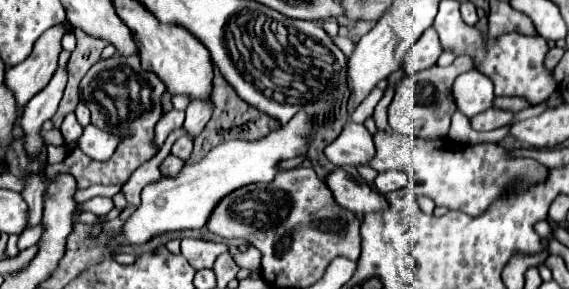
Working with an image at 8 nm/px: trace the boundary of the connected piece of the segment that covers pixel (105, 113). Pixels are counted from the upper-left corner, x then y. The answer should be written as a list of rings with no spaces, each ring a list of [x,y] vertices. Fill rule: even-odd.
[[[114,53],[110,59],[100,59],[84,75],[84,79],[80,83],[82,101],[90,109],[92,123],[96,127],[104,127],[106,131],[116,131],[118,135],[124,135],[124,131],[128,131],[128,135],[132,135],[132,139],[124,139],[124,143],[120,143],[120,147],[116,149],[116,155],[112,155],[112,159],[108,159],[108,161],[94,161],[79,148],[74,148],[62,163],[48,167],[48,177],[52,179],[52,177],[56,177],[60,173],[70,173],[76,179],[78,189],[86,189],[86,187],[96,185],[96,183],[102,183],[102,185],[114,185],[114,183],[122,185],[122,183],[126,183],[130,179],[132,171],[136,171],[136,167],[140,167],[142,163],[152,159],[156,155],[156,151],[158,151],[154,147],[154,143],[152,143],[152,137],[154,137],[154,125],[160,121],[160,99],[162,99],[164,91],[166,91],[164,83],[156,75],[152,75],[152,73],[148,73],[148,71],[144,71],[140,67],[138,55],[124,57],[120,53]],[[130,69],[136,75],[140,75],[144,79],[144,83],[148,85],[148,89],[150,89],[148,107],[142,107],[140,97],[136,97],[136,99],[130,97],[130,91],[128,91]],[[108,77],[118,77],[118,81],[114,83]]]

